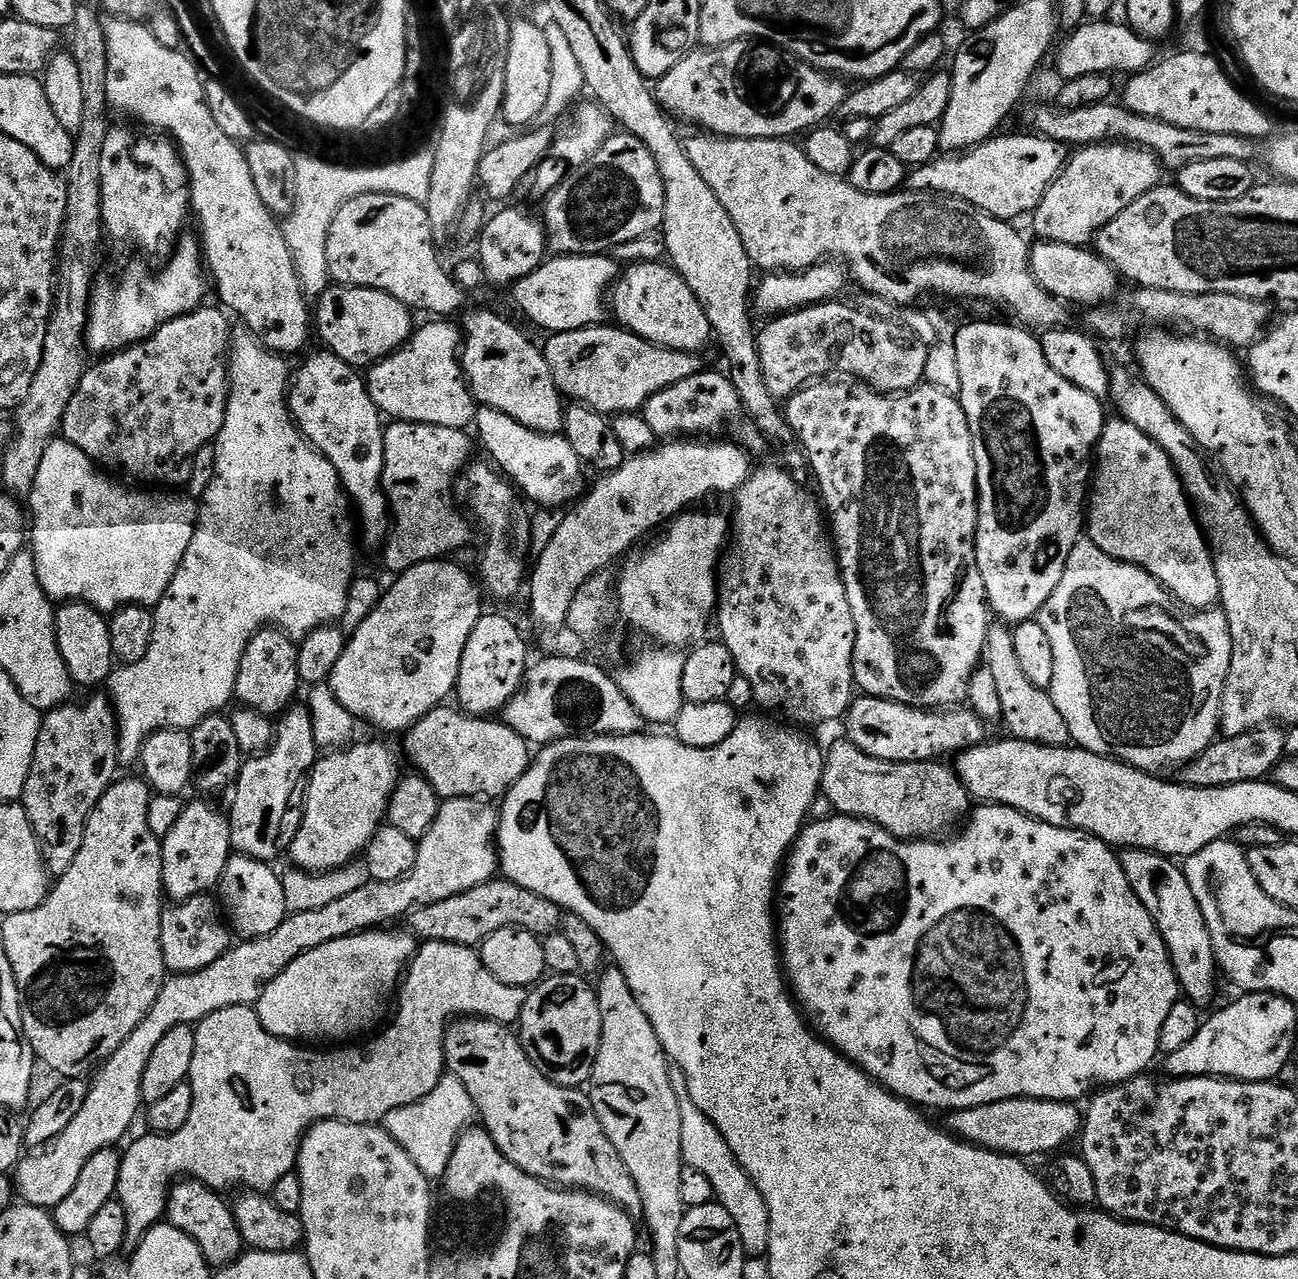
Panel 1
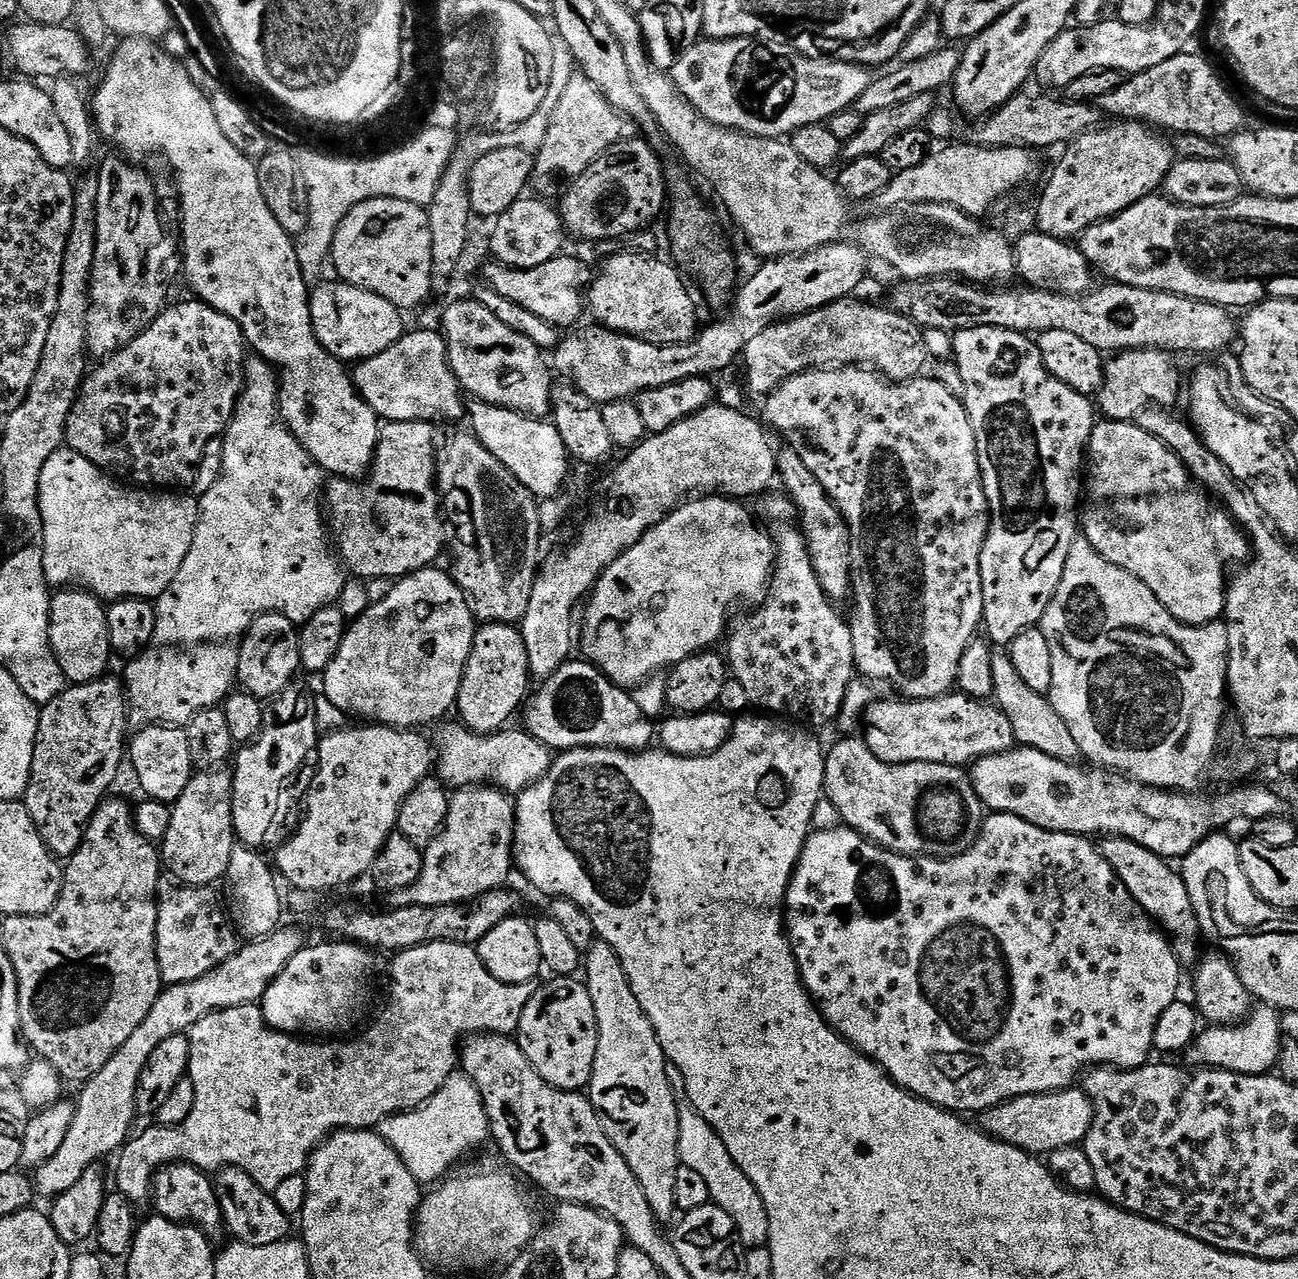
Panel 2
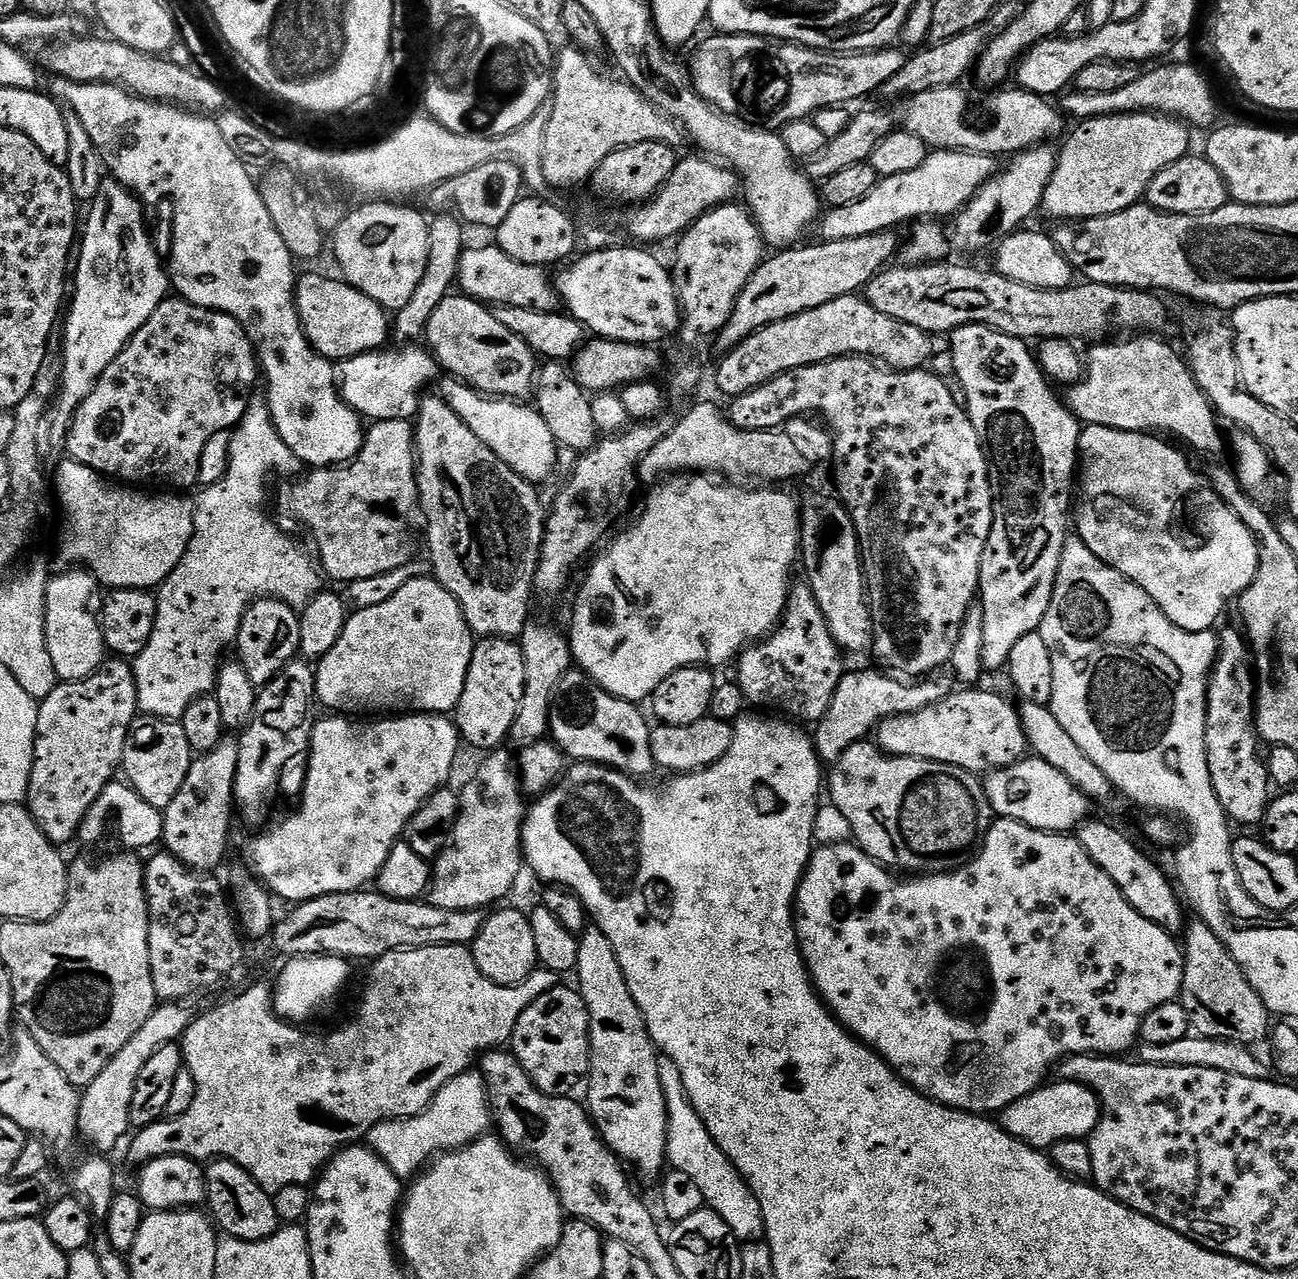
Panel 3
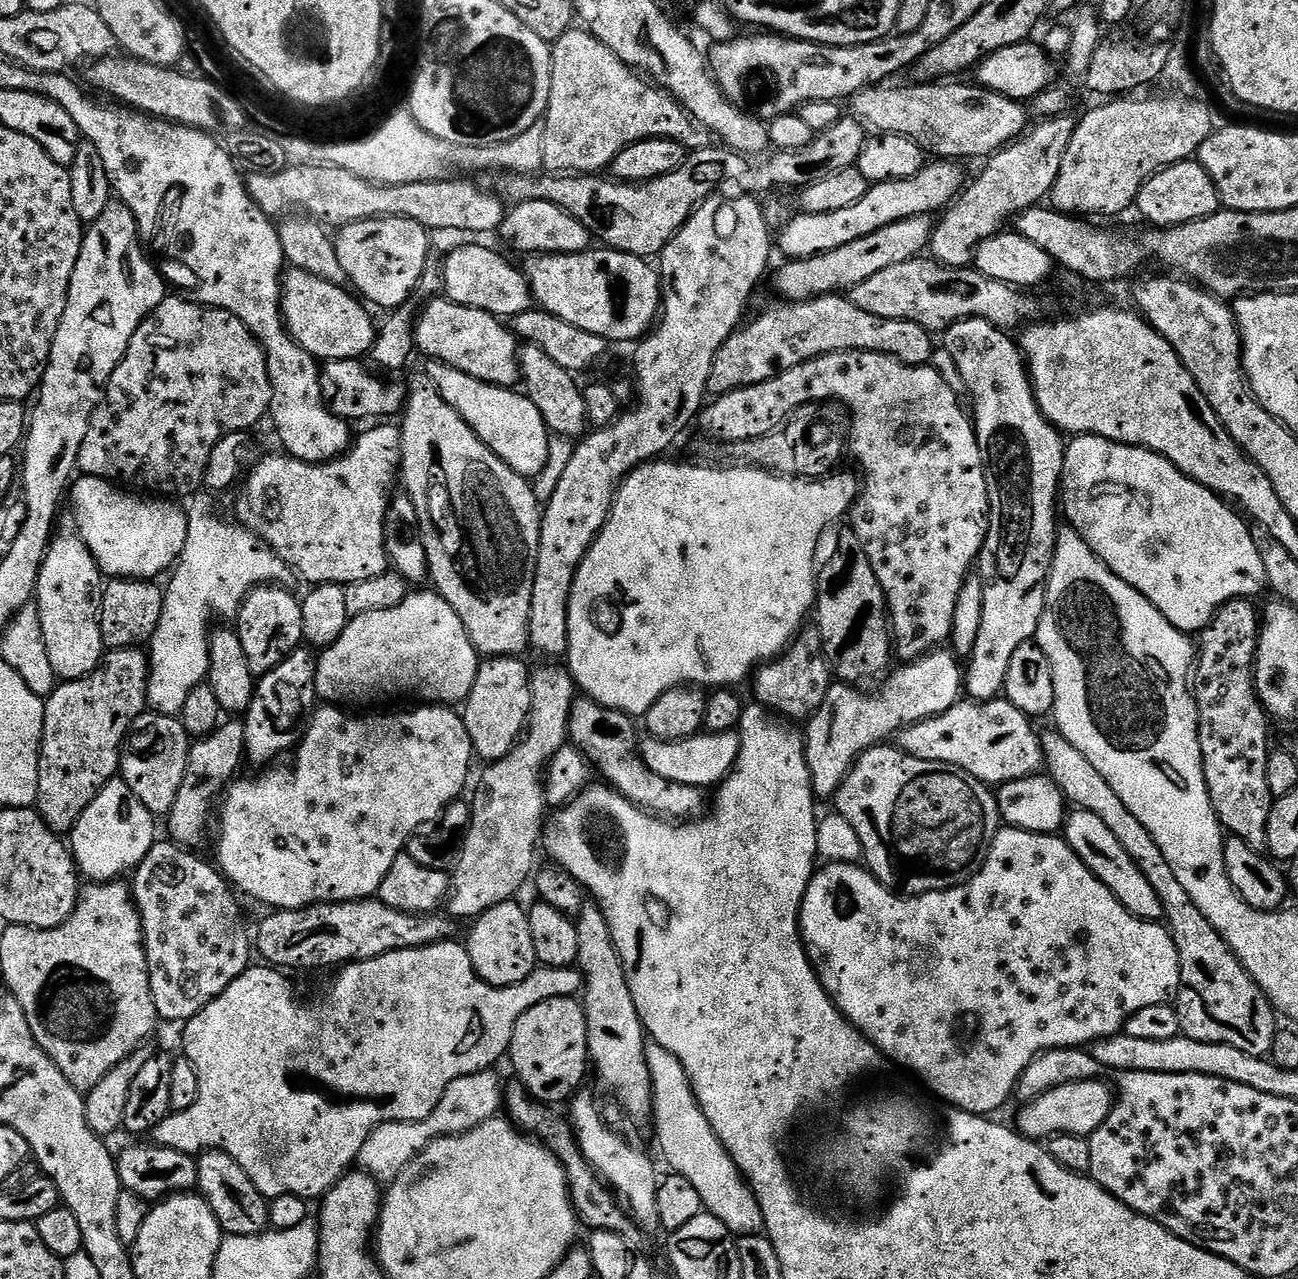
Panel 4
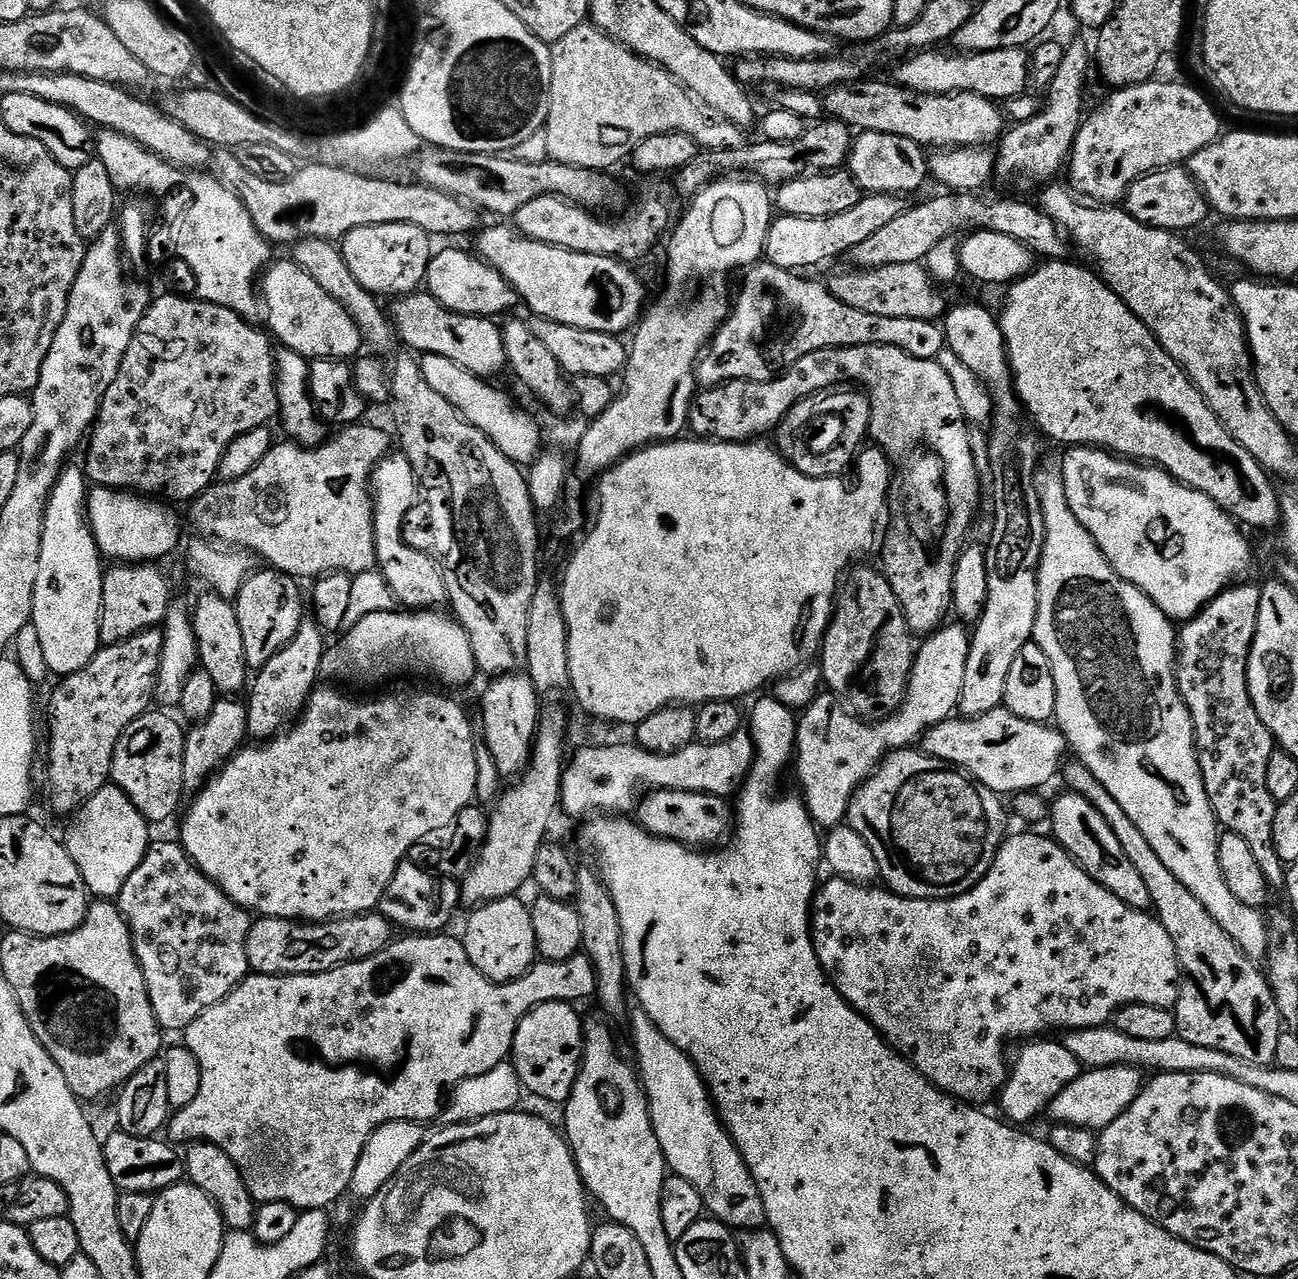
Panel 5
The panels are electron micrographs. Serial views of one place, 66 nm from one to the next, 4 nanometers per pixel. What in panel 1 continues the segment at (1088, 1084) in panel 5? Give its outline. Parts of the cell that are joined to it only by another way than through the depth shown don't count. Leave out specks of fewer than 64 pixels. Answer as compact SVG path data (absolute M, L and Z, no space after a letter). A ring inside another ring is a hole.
M1023 1096L949 1111L946 1128L963 1143L975 1144L986 1152L999 1152L1004 1158L1047 1157L1079 1134L1080 1112L1076 1108L1079 1107L1075 1103L1066 1100L1032 1100Z

